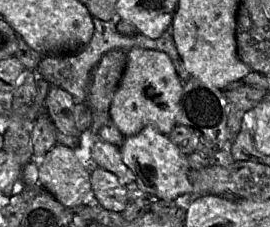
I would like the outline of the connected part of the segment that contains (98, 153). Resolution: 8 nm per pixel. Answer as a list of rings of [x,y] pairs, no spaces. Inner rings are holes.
[[[97,137],[90,150],[95,163],[115,174],[124,186],[136,180],[134,173],[124,164],[120,148]]]

